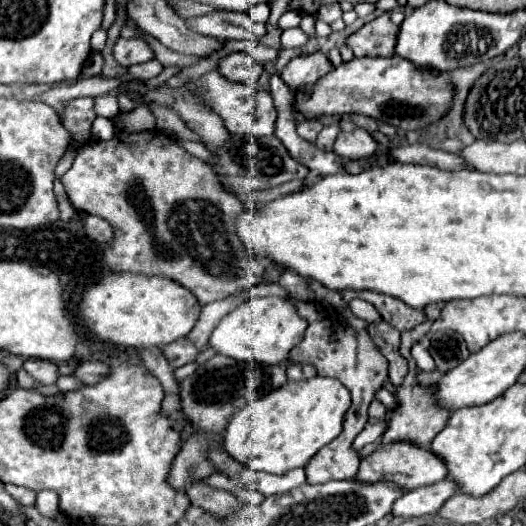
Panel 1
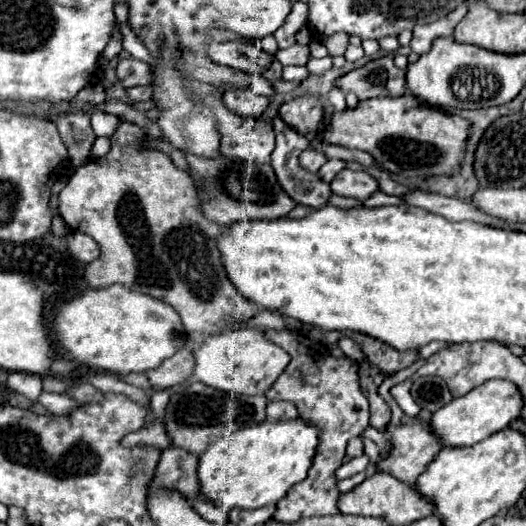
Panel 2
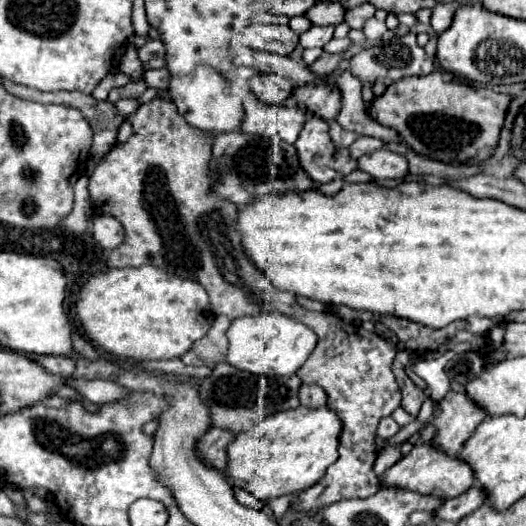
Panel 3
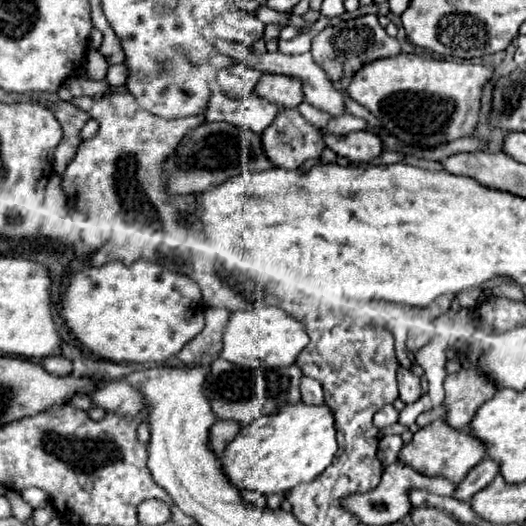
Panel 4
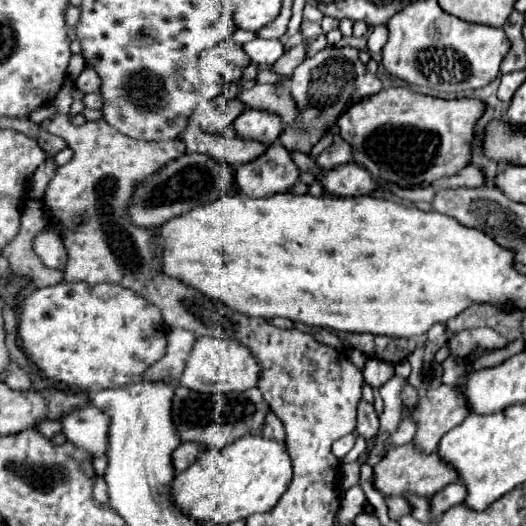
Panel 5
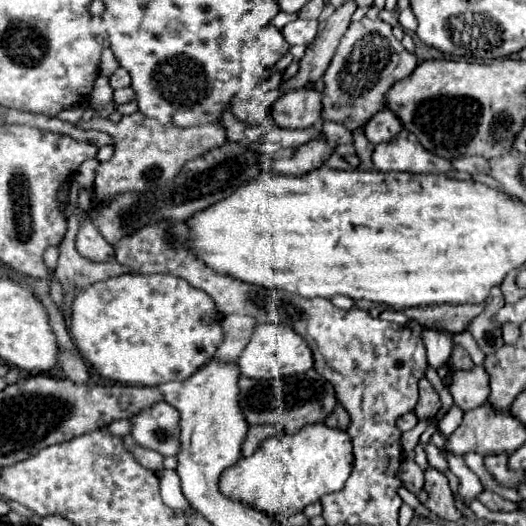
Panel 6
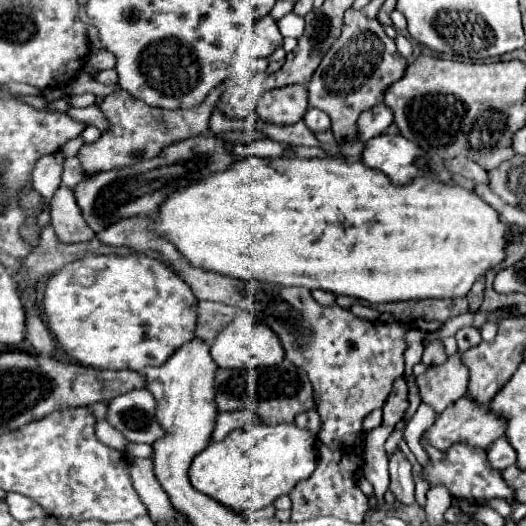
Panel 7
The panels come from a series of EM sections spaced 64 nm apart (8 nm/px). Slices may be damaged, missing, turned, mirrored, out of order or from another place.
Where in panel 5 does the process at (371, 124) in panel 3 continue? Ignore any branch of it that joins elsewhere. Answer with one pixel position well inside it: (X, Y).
(275, 100)

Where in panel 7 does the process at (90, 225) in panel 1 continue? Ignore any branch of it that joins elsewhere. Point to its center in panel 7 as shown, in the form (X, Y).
(67, 222)

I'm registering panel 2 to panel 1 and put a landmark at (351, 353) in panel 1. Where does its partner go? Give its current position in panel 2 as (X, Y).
(332, 389)

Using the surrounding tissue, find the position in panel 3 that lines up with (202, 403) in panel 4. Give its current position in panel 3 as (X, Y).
(204, 408)

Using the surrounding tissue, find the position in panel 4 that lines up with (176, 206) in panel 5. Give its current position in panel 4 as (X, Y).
(198, 178)

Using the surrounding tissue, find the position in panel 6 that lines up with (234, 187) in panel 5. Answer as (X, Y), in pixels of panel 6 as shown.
(278, 169)

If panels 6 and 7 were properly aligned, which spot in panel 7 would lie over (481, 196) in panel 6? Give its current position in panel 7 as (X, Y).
(463, 196)

